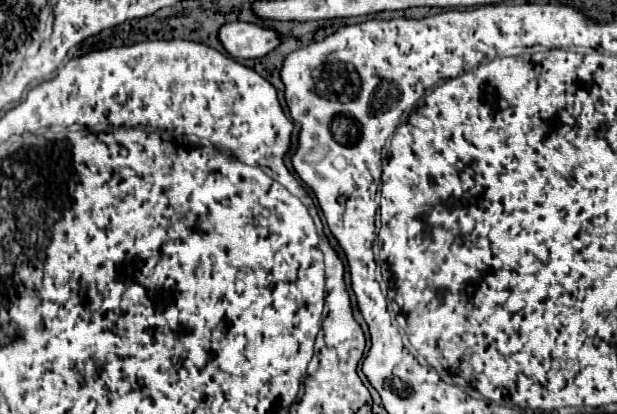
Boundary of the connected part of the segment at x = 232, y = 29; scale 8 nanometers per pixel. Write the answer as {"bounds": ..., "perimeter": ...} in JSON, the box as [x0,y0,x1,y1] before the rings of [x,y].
{"bounds":[219,21,281,59],"perimeter":[[[243,21],[225,23],[219,31],[219,39],[233,59],[263,57],[281,43],[281,35],[275,29]]]}

